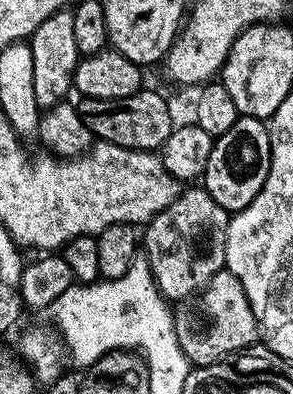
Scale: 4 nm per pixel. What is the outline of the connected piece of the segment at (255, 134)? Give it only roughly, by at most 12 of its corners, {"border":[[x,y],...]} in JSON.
{"border":[[240,116],[201,178],[225,216],[261,192],[271,131]]}

